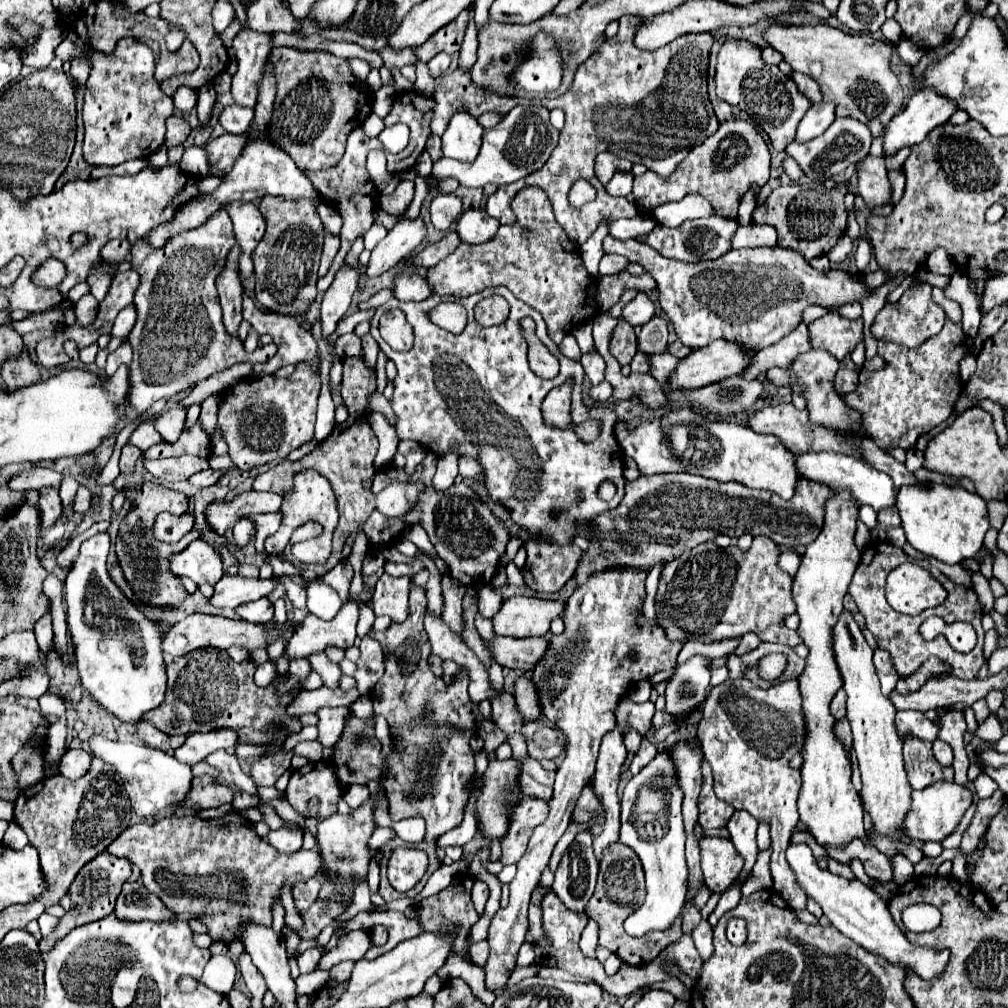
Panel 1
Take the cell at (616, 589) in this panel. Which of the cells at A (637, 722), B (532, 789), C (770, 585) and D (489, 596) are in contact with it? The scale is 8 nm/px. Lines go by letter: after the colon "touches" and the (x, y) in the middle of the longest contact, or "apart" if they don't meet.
A: touches (615, 710)
B: touches (552, 794)
C: touches (666, 633)
D: apart

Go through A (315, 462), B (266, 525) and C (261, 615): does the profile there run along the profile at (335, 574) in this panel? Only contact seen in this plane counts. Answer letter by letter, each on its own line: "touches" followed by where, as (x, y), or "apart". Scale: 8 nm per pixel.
A: touches (336, 564)
B: apart
C: apart

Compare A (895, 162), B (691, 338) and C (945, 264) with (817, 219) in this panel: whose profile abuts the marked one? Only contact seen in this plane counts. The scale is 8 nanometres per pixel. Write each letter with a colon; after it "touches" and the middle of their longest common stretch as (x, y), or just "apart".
A: apart
B: touches (794, 249)
C: apart

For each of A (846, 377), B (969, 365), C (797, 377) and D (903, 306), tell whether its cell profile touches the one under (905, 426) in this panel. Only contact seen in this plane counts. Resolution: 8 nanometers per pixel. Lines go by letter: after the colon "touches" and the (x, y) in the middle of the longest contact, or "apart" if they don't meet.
A: touches (857, 384)
B: touches (959, 366)
C: touches (854, 409)
D: touches (919, 344)

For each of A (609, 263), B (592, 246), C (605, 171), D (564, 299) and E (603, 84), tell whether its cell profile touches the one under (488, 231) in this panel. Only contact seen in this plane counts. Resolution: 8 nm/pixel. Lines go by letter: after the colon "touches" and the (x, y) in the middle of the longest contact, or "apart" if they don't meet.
A: apart
B: apart
C: apart
D: touches (483, 242)
E: touches (494, 217)

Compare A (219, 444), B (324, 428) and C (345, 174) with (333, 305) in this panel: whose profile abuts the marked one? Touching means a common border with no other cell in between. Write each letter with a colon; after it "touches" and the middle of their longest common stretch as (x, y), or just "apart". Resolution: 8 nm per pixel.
A: apart
B: touches (320, 332)
C: touches (333, 278)

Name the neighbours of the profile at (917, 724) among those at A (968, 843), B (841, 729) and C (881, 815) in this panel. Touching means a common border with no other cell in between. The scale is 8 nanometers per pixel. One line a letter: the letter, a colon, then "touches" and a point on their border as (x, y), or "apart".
A: apart
B: apart
C: touches (896, 727)

